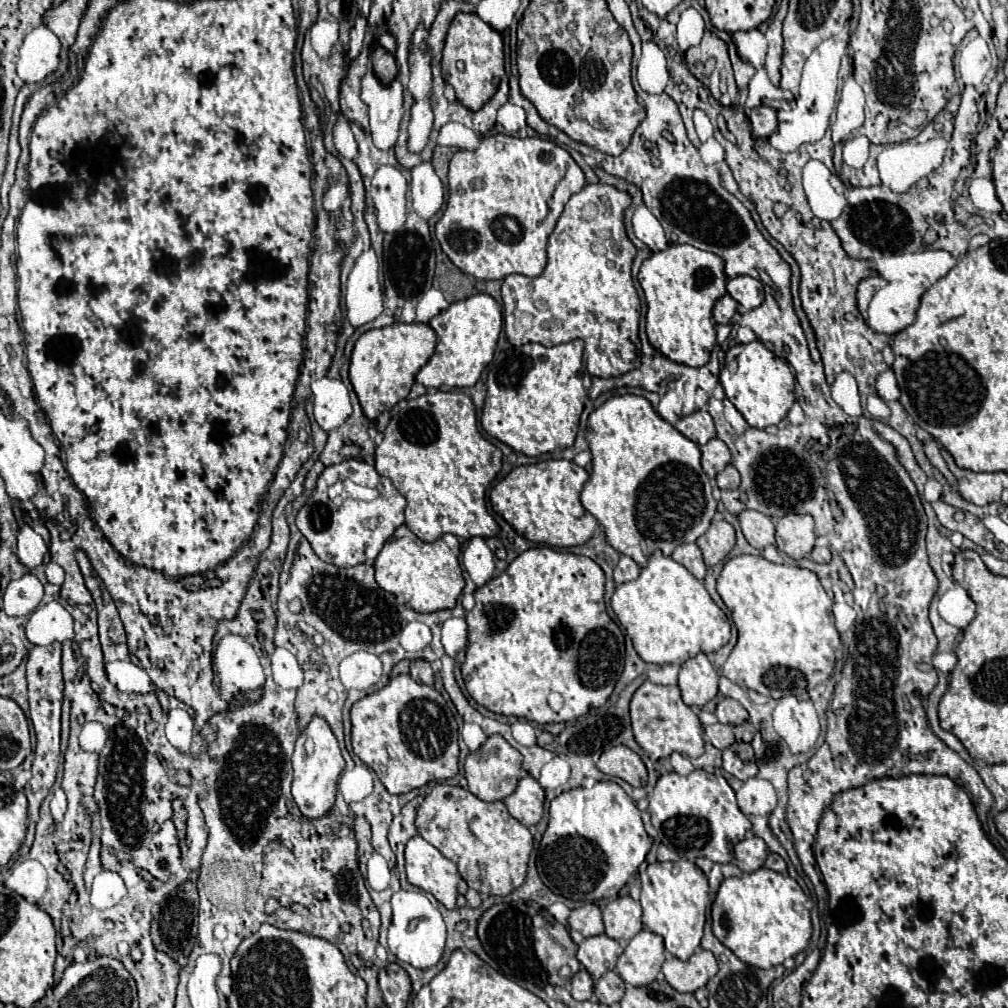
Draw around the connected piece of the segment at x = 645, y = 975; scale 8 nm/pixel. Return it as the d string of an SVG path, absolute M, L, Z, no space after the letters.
M643 928L617 960L615 972L631 986L649 986L665 962L665 946L659 934Z

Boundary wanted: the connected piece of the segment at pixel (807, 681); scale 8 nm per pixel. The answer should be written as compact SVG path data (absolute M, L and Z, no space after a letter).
M735 556L725 562L717 578L717 592L739 630L739 640L721 668L723 676L731 682L777 700L787 694L811 690L831 676L835 650L841 642L833 618L833 600L827 596L815 572L797 566L773 564L763 556Z

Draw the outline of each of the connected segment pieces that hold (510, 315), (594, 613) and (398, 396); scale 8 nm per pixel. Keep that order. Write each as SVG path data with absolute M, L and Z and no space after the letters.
M587 184L581 192L569 198L555 230L549 236L547 266L543 274L535 278L509 274L502 282L503 328L513 346L523 346L529 342L559 346L581 338L585 342L587 370L591 376L611 378L635 368L635 362L639 360L637 336L641 302L631 280L631 264L637 250L629 242L623 226L623 210L629 204L631 198L625 192L619 192L607 184Z
M549 546L519 554L497 578L475 590L475 608L465 614L469 644L461 666L471 698L489 712L517 716L537 724L569 722L607 702L623 672L625 638L609 618L605 602L605 574L597 562Z
M391 324L379 330L365 332L353 348L349 380L359 398L359 404L369 420L377 420L383 412L391 410L397 402L407 398L415 384L415 374L435 352L437 336L427 324Z

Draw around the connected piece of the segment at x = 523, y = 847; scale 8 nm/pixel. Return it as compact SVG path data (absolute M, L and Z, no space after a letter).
M435 784L417 810L415 828L419 836L455 862L461 878L479 894L507 896L525 882L533 836L507 812L503 802L483 802L465 788Z

